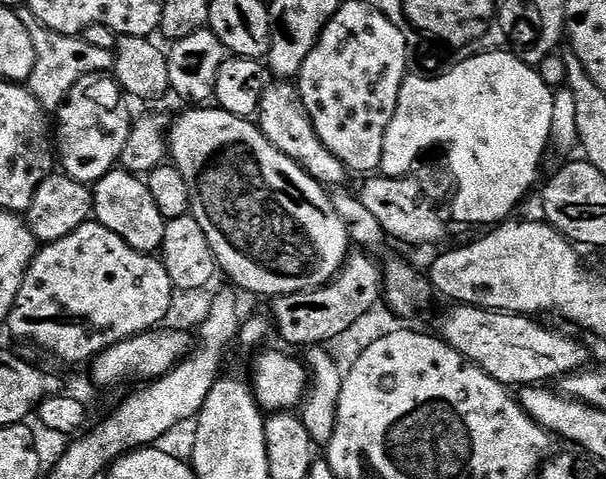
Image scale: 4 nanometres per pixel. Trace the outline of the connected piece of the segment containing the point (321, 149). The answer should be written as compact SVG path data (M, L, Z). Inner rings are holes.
M268 83L259 103L257 123L265 138L269 138L269 142L277 146L281 154L293 158L293 162L297 162L297 166L301 166L301 170L308 172L318 184L332 189L348 183L348 168L341 162L341 158L331 155L329 146L325 146L325 142L321 142L305 106L299 100L299 90L294 83Z

